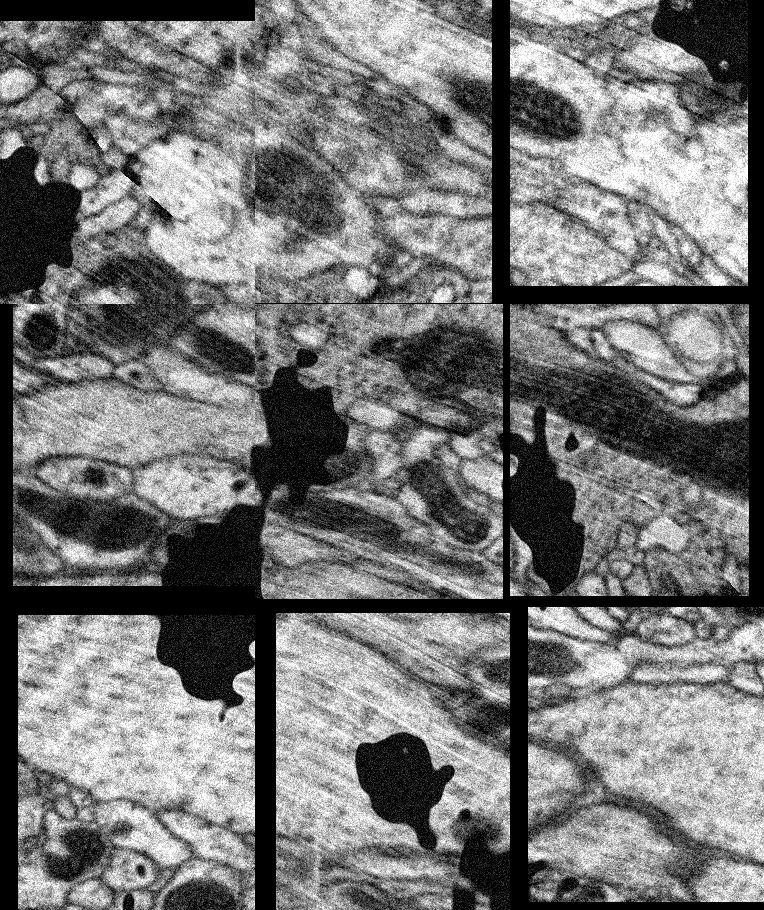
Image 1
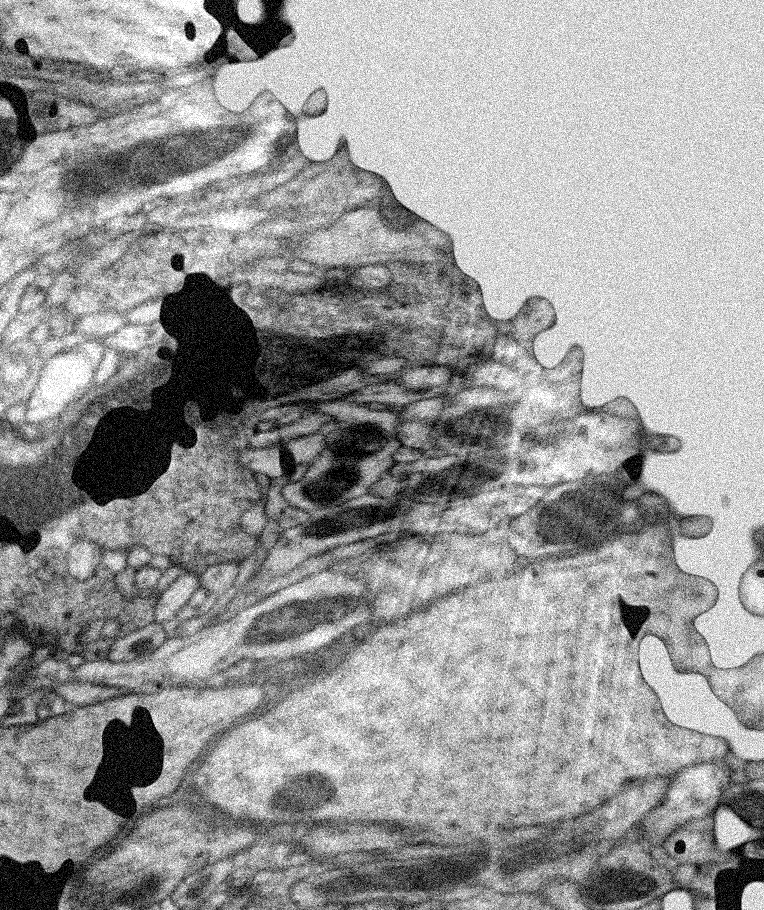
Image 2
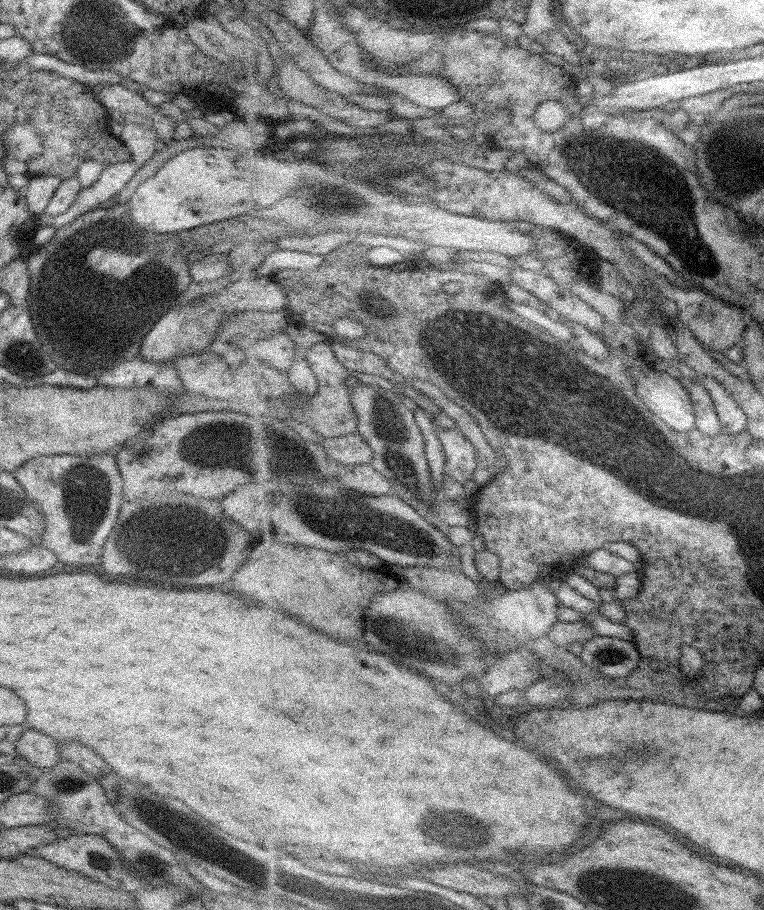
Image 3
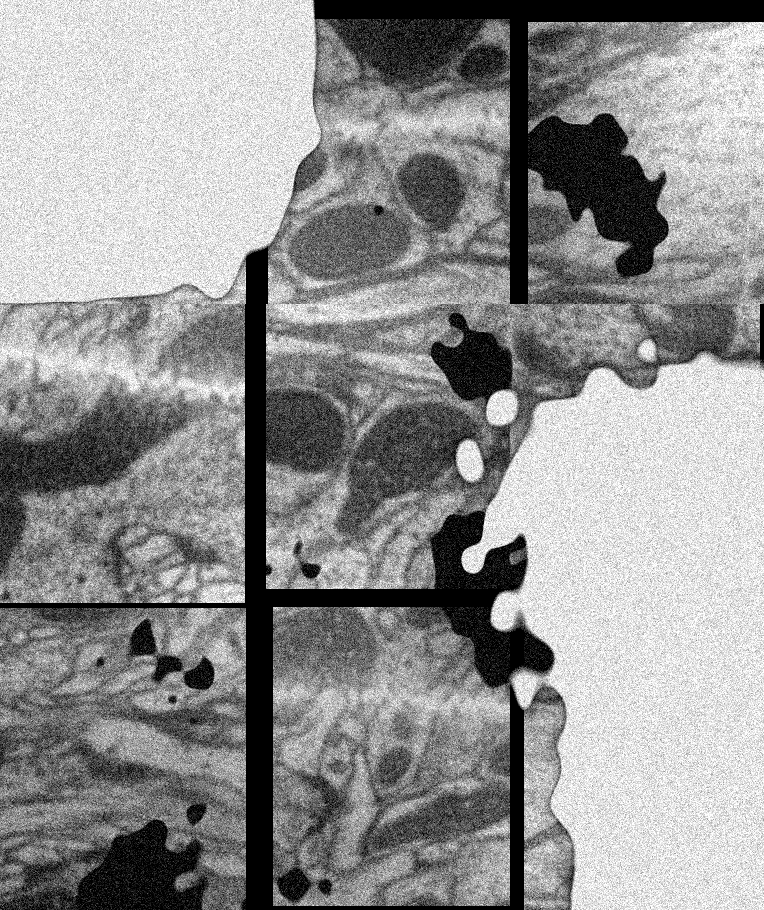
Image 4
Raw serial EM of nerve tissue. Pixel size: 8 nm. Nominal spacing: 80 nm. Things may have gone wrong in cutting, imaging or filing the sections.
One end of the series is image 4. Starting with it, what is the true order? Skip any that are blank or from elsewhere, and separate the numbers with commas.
4, 3, 2, 1

